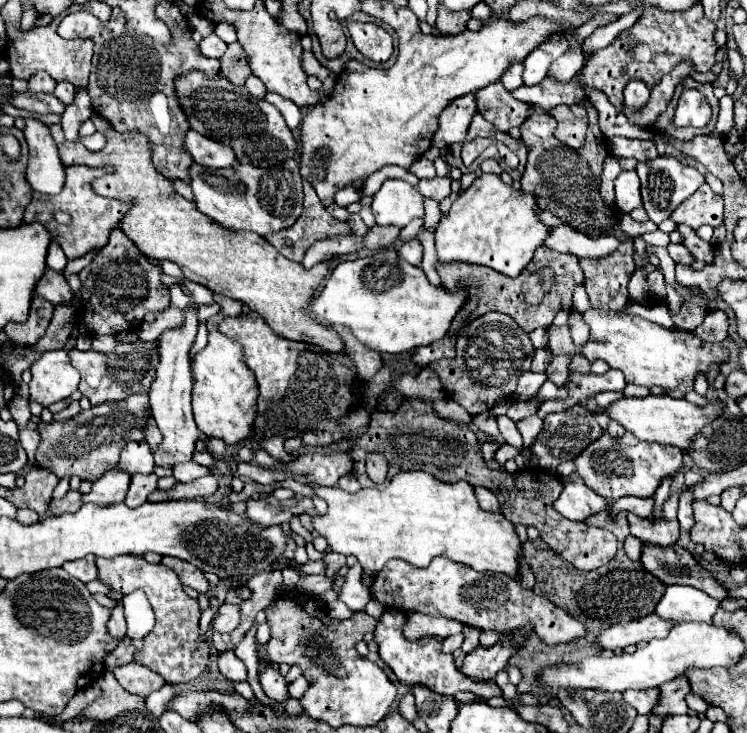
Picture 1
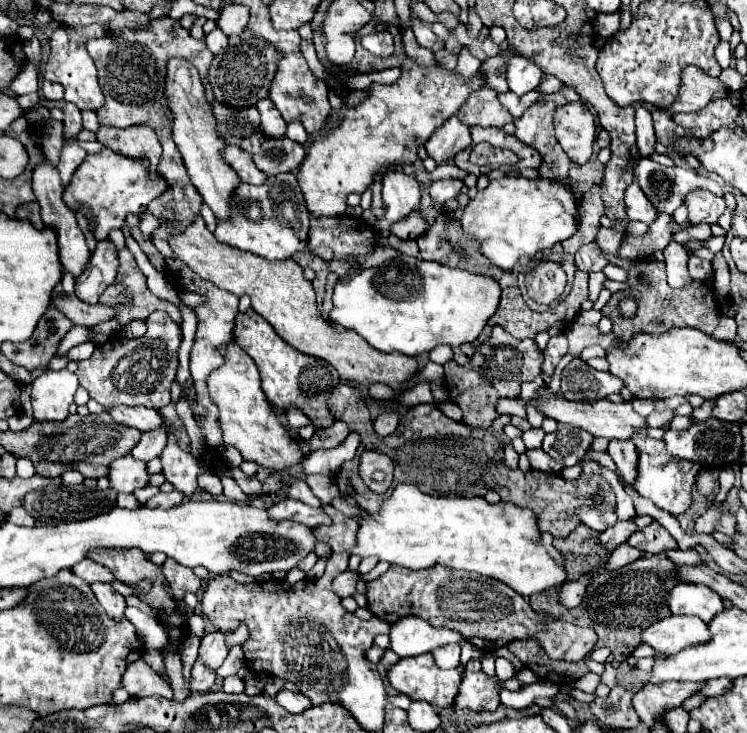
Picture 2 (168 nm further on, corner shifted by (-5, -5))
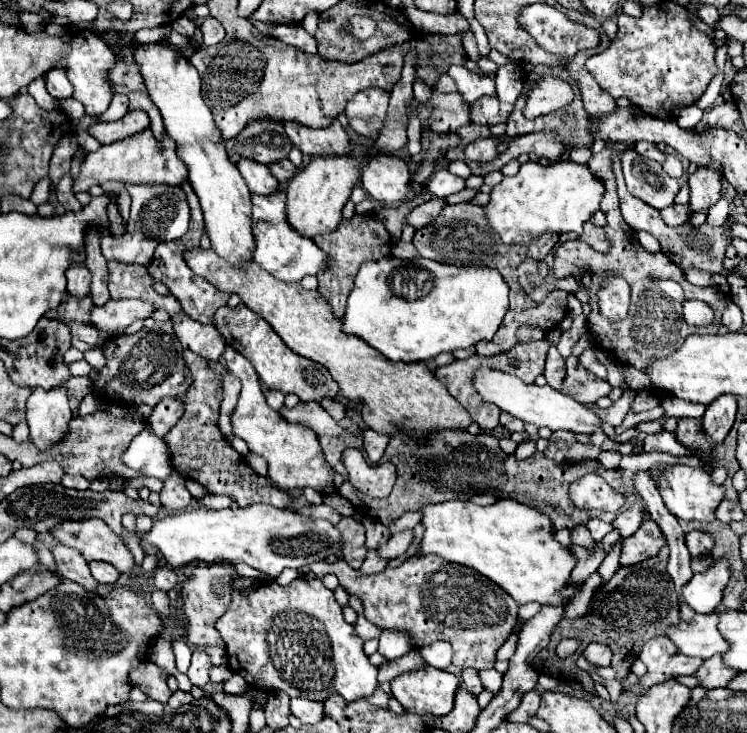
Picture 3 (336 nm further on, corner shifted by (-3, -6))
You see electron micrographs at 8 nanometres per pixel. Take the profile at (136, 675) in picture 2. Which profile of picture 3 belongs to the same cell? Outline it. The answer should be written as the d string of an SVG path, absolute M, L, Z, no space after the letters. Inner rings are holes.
M143 661L139 667L131 671L129 683L141 689L147 697L161 703L167 703L171 697L171 689L167 687L167 671L159 669L151 661Z

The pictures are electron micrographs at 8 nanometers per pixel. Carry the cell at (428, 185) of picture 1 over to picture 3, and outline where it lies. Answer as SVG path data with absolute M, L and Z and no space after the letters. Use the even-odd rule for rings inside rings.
M439 169L439 171L435 171L435 173L429 177L425 189L427 189L433 197L443 199L443 197L447 197L447 195L451 195L451 193L463 191L463 189L465 189L465 179L461 179L461 177L457 177L457 175L451 175L447 169Z

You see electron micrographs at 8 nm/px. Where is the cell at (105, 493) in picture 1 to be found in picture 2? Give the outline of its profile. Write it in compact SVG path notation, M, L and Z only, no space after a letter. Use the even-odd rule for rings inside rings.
M125 454L111 464L109 478L111 478L111 488L117 488L121 494L131 494L137 488L147 486L149 482L147 464L135 460L131 454Z

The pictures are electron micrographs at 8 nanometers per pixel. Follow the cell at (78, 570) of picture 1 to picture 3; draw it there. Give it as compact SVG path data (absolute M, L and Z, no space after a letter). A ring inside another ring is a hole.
M91 561L89 567L91 567L93 577L95 577L99 583L115 583L115 581L119 579L119 571L117 571L113 565L109 565L109 563Z

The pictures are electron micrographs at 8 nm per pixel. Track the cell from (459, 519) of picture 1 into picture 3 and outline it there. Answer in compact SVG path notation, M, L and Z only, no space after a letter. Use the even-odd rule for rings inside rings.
M499 499L489 507L471 501L445 501L421 507L425 529L417 555L439 555L451 563L471 567L505 589L519 605L537 601L559 605L557 591L567 587L575 557L569 547L553 539L549 517L513 499Z

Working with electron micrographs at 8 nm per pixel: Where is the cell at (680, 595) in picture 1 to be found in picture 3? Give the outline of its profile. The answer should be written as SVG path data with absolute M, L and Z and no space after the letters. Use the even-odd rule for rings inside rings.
M719 559L711 565L709 571L695 573L691 581L681 587L681 597L695 613L701 615L715 613L721 603L727 581L729 581L729 563L727 559Z

